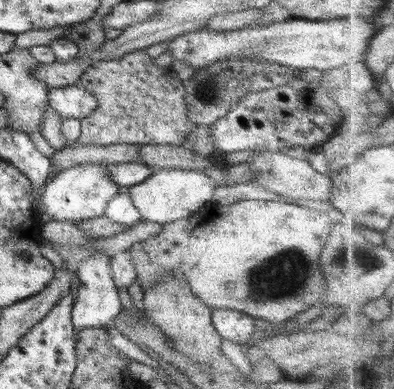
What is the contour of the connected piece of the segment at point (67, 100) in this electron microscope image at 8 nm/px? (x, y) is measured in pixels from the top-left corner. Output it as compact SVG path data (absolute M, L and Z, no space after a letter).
M80 81L73 86L50 88L47 98L49 106L62 120L67 118L81 120L93 113L93 109L97 107L95 96L87 92Z

